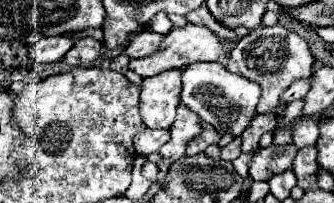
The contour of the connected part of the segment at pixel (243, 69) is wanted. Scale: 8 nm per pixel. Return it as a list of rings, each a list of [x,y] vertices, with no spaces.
[[[282,25],[252,29],[246,37],[242,37],[238,41],[238,45],[230,51],[230,57],[228,57],[228,69],[232,73],[242,75],[242,77],[262,85],[262,97],[258,103],[258,113],[268,113],[274,109],[280,111],[278,101],[280,101],[282,91],[286,91],[296,79],[310,77],[312,75],[312,63],[314,63],[314,59],[310,55],[306,41],[292,31],[284,31]]]

